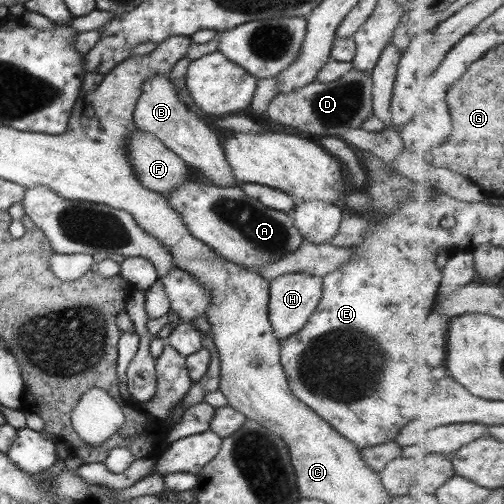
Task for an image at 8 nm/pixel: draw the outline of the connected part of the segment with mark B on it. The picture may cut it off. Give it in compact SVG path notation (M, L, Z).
M147 76L147 80L139 86L139 98L135 100L132 119L135 128L153 135L163 146L183 160L189 169L203 176L208 184L219 188L237 186L217 135L211 131L208 122L191 113L179 100L168 76Z

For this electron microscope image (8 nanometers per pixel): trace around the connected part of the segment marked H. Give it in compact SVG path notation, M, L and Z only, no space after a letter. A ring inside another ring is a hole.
M287 272L268 280L267 318L273 329L273 336L281 341L299 332L317 306L321 293L322 277L309 276L306 273Z

